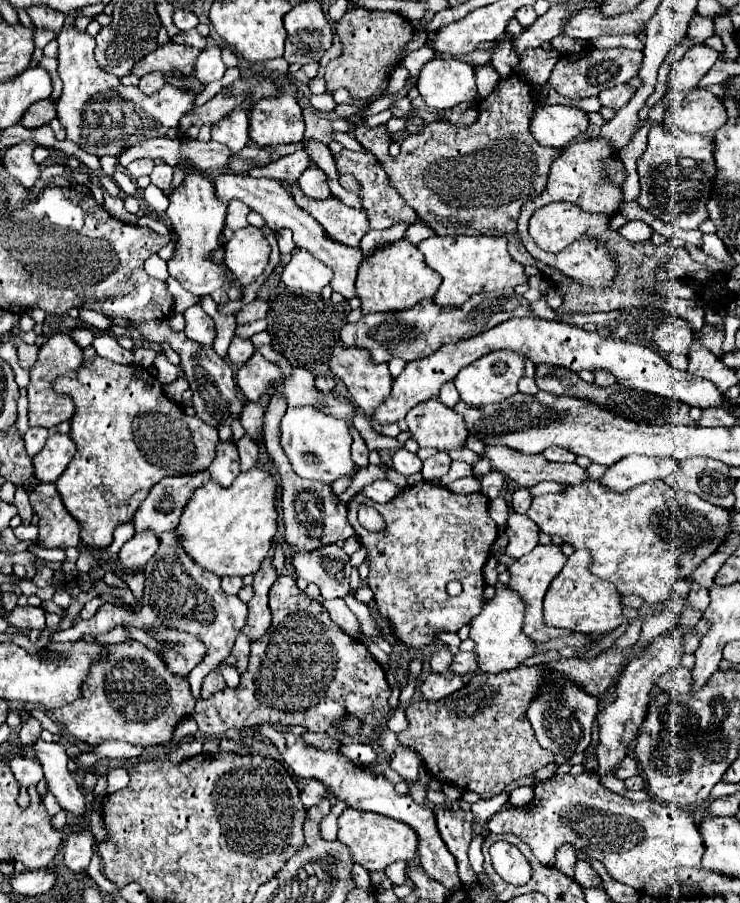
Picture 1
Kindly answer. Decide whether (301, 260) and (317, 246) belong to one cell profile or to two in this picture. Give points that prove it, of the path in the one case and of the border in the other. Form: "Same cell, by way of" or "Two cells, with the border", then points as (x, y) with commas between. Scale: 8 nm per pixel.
Two cells, with the border (296, 249), (307, 250), (314, 258), (317, 258), (332, 269), (333, 276), (329, 284)

